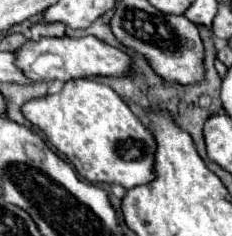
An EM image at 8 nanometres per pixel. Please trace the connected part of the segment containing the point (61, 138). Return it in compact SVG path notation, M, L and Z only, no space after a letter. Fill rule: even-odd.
M95 78L71 79L63 85L63 91L55 95L45 95L31 99L23 107L23 115L37 125L46 136L47 142L59 153L63 153L69 163L91 183L119 183L125 189L149 183L155 179L155 151L157 141L153 133L143 127L141 119L129 109L129 105L111 87L99 83Z

